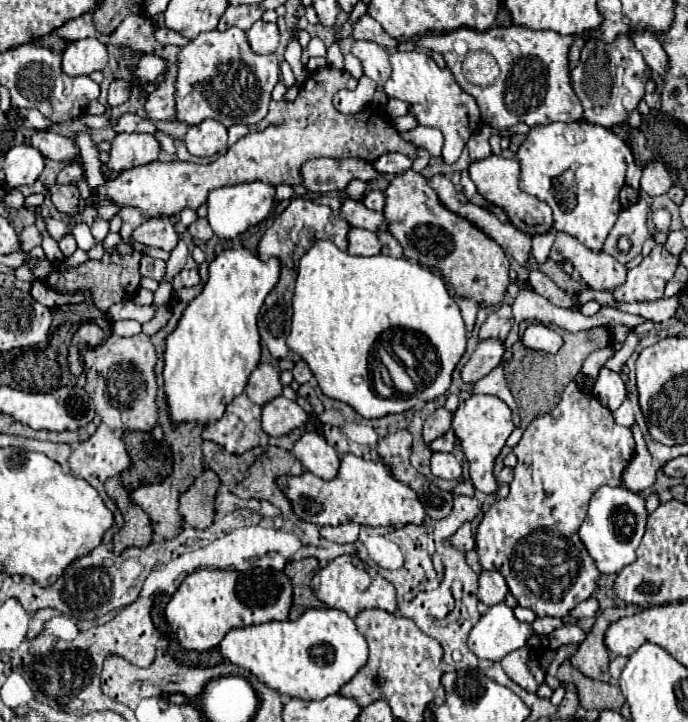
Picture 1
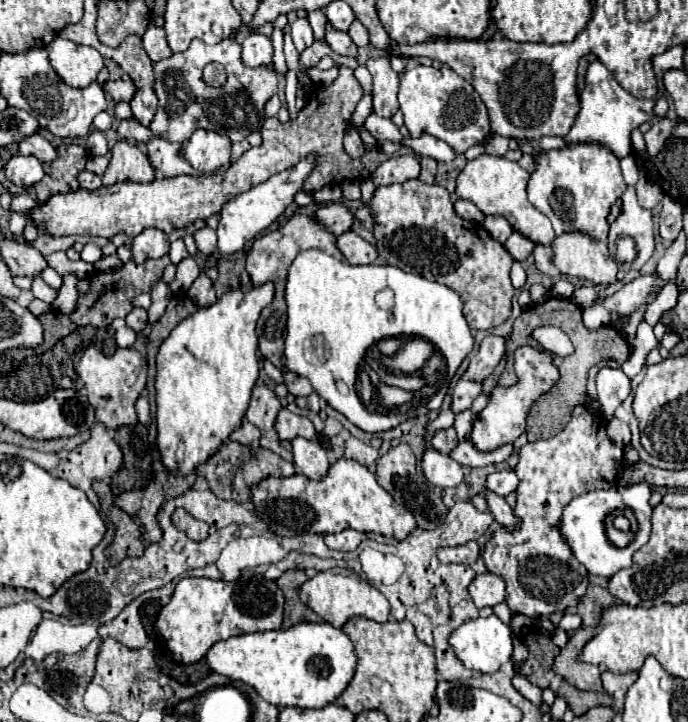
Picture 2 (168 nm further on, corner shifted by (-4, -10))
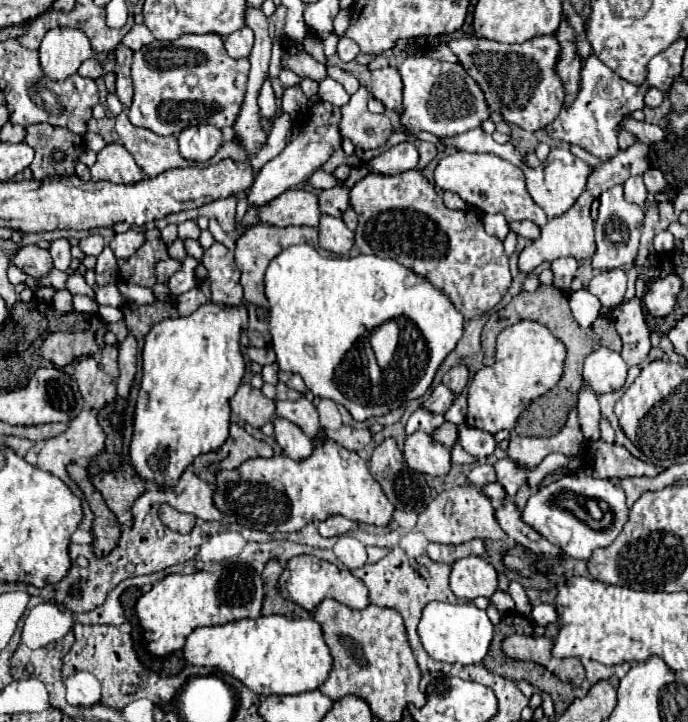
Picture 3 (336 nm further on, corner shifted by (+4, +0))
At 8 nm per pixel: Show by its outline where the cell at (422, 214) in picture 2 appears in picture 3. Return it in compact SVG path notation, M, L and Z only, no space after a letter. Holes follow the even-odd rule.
M418 170L398 176L368 174L352 186L350 206L358 214L354 246L362 254L398 260L424 276L452 300L466 320L494 308L508 292L510 270L502 240L490 236L472 210L446 208L442 196Z

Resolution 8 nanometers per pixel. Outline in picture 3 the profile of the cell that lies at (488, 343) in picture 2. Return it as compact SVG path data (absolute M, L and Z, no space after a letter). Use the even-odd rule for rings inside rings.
M464 364L450 368L450 370L444 374L442 382L458 396L458 394L464 390L464 386L468 384L468 368L466 368Z

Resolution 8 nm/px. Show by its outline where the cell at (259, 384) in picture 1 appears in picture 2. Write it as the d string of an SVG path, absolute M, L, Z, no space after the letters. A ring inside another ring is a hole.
M260 384L252 390L252 400L250 400L246 418L254 426L258 426L262 432L266 432L266 430L274 428L274 420L276 420L276 414L280 408L282 408L282 404L280 404L274 388Z

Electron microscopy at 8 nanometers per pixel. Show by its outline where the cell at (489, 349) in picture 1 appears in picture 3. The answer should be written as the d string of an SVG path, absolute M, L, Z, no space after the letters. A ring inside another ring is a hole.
M438 384L432 390L430 398L422 404L422 408L432 412L432 414L444 414L452 406L452 402L454 402L454 394L444 384Z

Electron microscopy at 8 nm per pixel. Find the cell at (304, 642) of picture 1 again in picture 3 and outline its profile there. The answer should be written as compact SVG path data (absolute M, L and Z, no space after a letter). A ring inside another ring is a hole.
M258 616L222 626L196 628L184 642L184 658L194 666L216 668L238 678L258 696L302 694L322 686L332 670L332 656L314 618Z

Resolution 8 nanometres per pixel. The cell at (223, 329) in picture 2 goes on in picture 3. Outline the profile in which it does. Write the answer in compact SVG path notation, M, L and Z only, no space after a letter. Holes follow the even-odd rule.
M208 302L194 314L162 320L148 332L142 350L144 376L140 384L148 404L134 414L130 442L130 462L142 480L172 488L196 456L218 450L228 438L228 402L246 370L240 352L240 332L246 322L244 306L228 308Z

